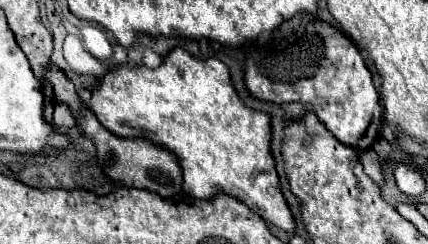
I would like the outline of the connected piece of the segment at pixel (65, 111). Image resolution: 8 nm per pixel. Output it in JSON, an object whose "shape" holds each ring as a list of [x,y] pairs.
{"shape":[[[57,103],[55,105],[55,113],[53,113],[53,123],[57,127],[75,127],[77,125],[77,119],[75,119],[73,111],[69,109],[69,105]]]}

